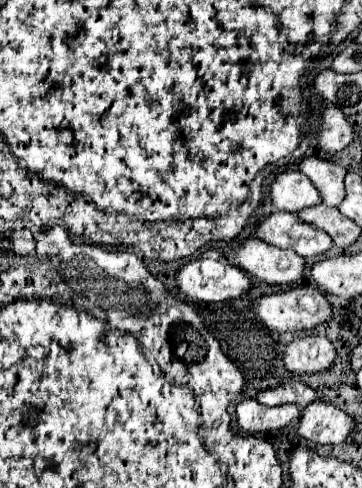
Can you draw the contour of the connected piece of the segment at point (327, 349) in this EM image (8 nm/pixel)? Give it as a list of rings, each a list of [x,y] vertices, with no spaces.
[[[300,334],[286,346],[284,368],[296,374],[312,374],[332,366],[336,348],[326,336]]]

